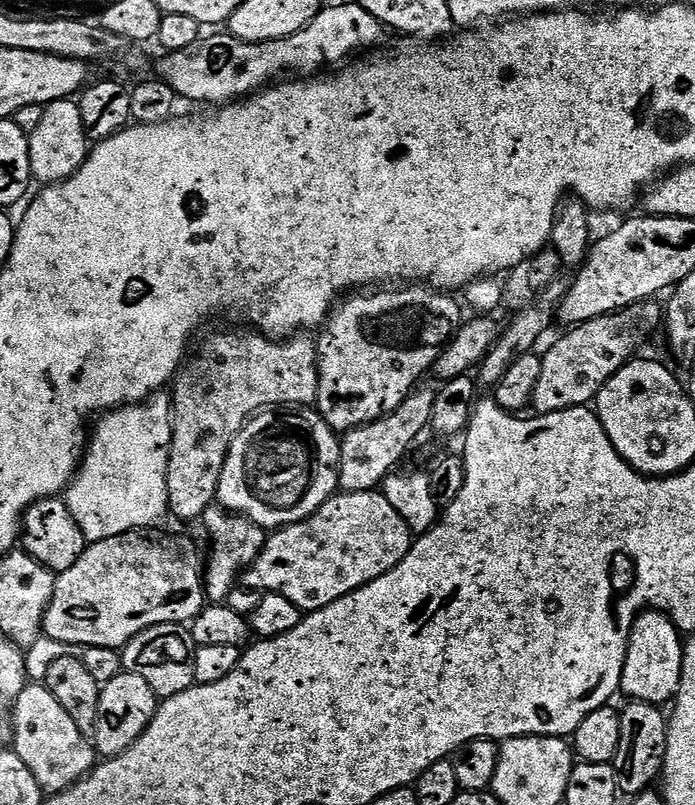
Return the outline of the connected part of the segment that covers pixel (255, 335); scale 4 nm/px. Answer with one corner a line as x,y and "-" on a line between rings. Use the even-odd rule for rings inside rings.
244,330
248,332
216,332
213,336
208,336
200,345
195,345
194,351
187,357
186,366
181,367
178,375
174,380
174,387
171,389
172,397
172,445
168,455
168,473
166,474
166,486
168,487
168,510
174,517
180,520
199,521
206,514
206,510
211,504
217,503
216,491
222,478
224,463
228,457
230,446
234,438
239,434
244,425
261,410
271,409
273,406
312,406
316,403
318,394
318,382
320,381
320,361
316,354
317,341
312,340
308,334
293,334
283,342
277,342
256,330

